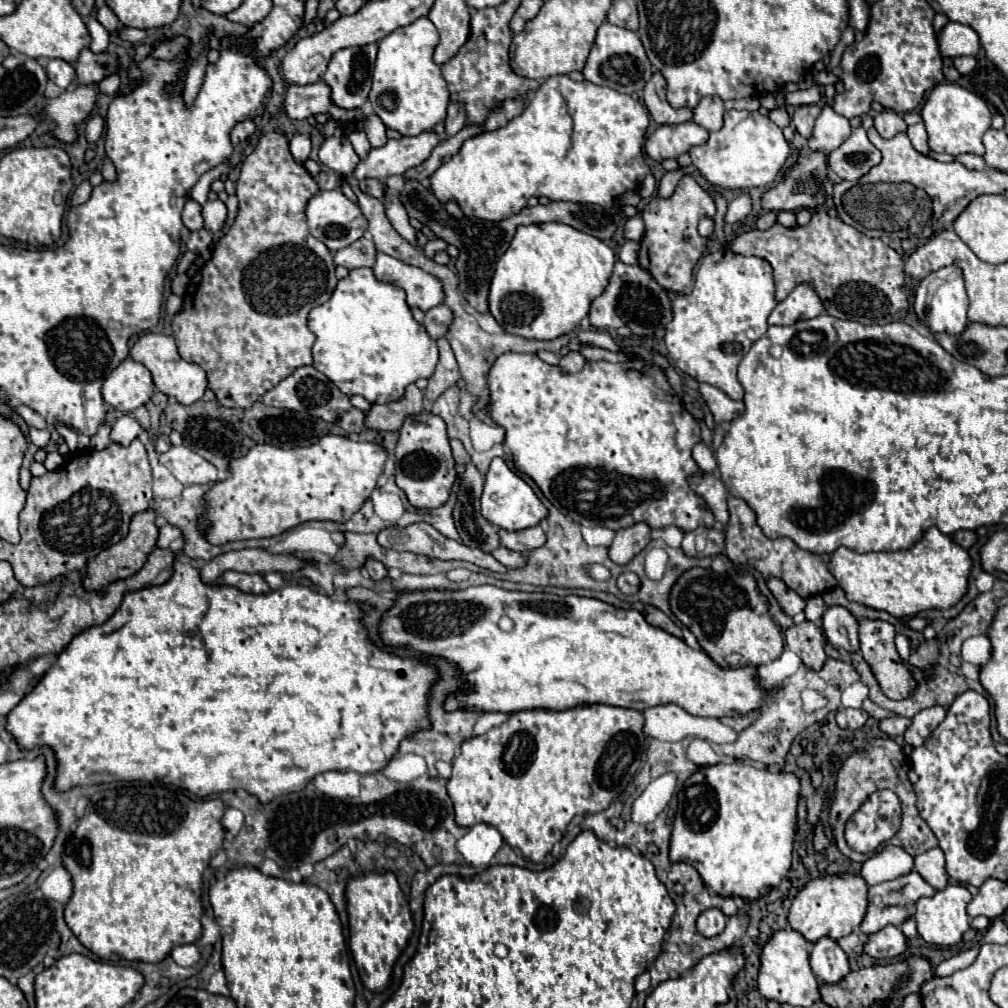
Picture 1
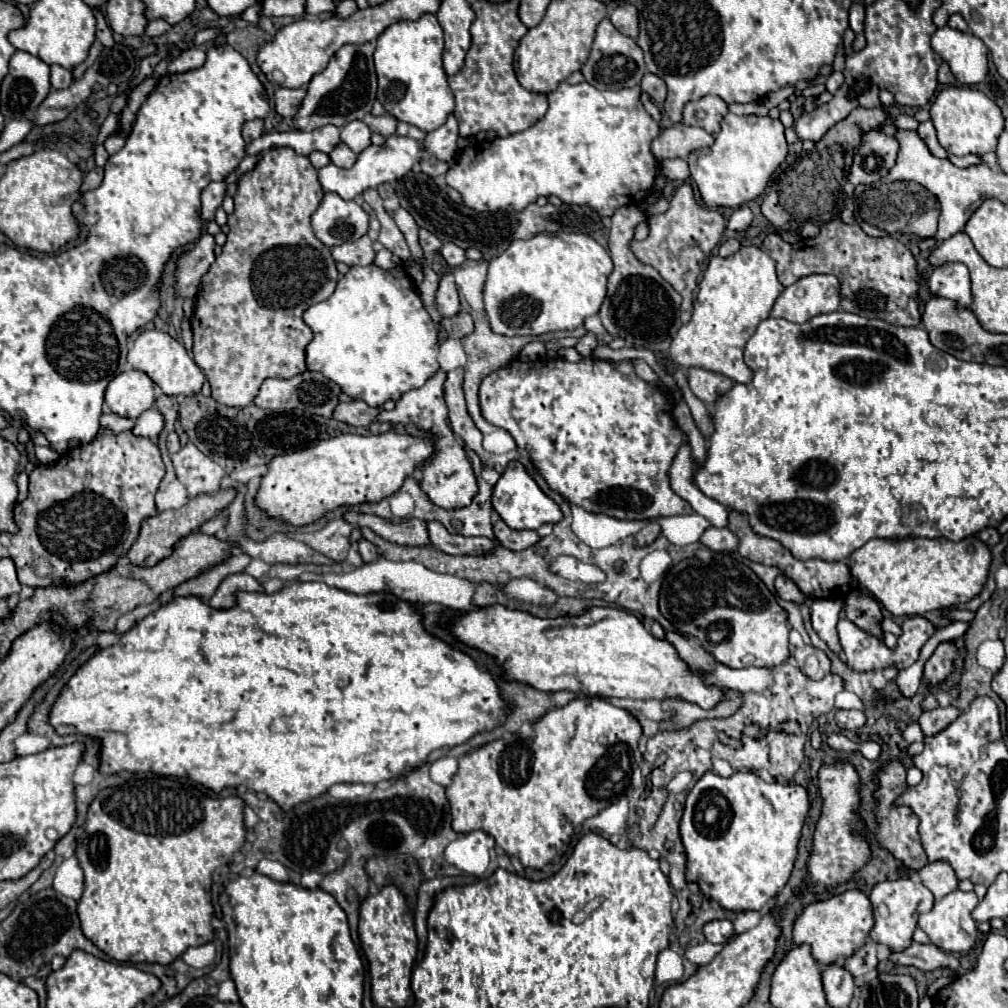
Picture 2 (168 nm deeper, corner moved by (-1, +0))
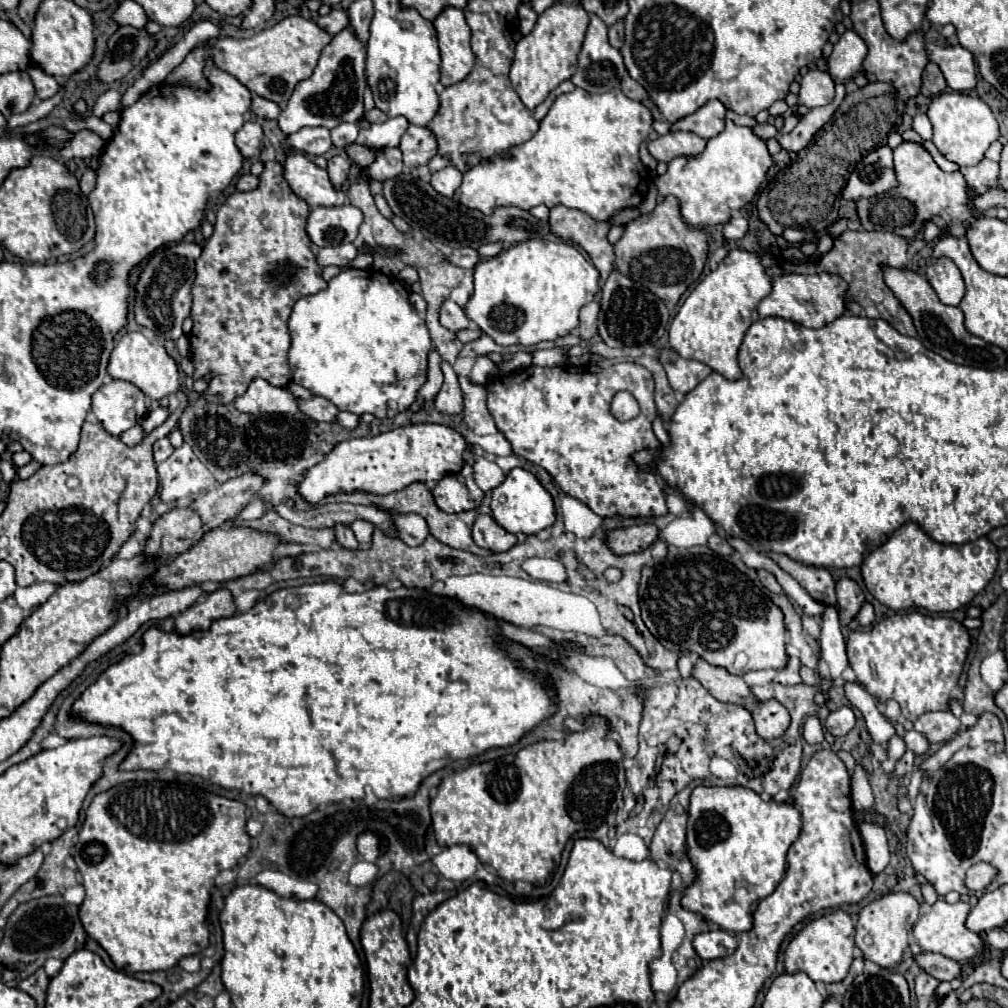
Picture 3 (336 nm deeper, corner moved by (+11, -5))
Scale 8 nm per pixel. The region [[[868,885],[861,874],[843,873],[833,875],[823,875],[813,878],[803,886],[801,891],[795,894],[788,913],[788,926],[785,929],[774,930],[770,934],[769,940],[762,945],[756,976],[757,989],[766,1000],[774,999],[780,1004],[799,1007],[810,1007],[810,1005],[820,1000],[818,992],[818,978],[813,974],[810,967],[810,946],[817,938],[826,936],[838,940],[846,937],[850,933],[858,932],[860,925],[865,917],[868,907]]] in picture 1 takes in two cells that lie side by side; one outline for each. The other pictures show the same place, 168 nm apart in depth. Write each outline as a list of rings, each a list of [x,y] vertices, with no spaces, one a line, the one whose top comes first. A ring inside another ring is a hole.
[[[861,874],[823,875],[811,879],[795,894],[788,913],[788,926],[810,943],[823,936],[838,940],[860,930],[868,903],[868,885]]]
[[[790,926],[770,934],[769,940],[762,945],[756,976],[757,989],[766,1000],[774,999],[780,1004],[799,1007],[810,1007],[813,1002],[820,1000],[818,978],[810,967],[810,946],[811,943]]]

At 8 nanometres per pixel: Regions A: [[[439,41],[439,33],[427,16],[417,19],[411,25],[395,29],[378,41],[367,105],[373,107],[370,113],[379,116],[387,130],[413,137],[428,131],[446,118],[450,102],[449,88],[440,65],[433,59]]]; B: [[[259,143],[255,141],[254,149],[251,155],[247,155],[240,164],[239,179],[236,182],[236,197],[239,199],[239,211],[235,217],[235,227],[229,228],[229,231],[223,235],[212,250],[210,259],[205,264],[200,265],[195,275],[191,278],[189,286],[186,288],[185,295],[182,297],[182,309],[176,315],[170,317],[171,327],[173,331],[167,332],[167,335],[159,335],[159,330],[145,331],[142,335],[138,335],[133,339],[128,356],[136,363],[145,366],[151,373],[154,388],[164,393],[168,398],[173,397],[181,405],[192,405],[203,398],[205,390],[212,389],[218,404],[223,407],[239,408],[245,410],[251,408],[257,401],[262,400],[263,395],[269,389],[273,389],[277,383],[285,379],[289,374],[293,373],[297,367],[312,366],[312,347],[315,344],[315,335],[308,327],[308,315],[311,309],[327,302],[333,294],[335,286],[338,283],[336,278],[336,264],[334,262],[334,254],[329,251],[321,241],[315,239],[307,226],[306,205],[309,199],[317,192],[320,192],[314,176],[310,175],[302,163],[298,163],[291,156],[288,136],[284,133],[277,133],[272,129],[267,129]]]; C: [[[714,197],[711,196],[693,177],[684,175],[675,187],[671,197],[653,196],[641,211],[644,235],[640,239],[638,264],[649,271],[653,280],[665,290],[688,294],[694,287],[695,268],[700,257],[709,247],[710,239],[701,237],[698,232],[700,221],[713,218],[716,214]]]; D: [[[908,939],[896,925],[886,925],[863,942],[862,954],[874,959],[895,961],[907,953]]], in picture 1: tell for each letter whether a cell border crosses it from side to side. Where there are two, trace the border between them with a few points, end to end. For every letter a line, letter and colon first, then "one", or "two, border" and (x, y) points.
A: one
B: two, border (170, 332), (175, 341), (177, 352), (186, 360), (194, 362), (205, 373), (208, 387)
C: one
D: one

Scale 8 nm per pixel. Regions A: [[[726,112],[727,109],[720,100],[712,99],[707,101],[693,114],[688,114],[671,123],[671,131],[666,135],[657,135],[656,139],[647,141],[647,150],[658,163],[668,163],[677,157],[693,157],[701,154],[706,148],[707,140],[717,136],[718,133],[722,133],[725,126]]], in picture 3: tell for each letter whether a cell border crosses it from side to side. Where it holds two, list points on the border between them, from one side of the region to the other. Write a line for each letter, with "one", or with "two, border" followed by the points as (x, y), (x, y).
A: two, border (671, 131), (693, 131), (706, 140)

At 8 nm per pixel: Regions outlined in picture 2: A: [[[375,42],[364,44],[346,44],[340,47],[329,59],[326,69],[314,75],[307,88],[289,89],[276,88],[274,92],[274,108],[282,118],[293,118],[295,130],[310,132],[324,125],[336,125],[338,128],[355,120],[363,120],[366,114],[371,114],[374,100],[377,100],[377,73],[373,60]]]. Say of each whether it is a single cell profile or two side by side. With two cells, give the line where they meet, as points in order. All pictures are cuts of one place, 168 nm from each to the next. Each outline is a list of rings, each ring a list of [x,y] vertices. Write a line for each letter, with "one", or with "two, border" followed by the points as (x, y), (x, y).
A: two, border (305, 88), (305, 95), (293, 114), (293, 118)

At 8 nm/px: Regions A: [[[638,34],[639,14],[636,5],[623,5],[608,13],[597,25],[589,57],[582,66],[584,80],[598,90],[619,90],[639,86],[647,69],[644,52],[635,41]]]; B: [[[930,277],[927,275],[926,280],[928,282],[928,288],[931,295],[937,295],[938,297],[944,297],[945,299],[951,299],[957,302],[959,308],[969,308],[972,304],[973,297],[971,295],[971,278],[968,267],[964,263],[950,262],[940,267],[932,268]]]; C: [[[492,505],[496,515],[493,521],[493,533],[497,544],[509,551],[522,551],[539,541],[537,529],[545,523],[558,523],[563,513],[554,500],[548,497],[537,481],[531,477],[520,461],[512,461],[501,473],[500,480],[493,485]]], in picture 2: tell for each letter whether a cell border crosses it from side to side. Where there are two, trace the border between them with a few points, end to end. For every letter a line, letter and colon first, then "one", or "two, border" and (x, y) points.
A: two, border (608, 15), (609, 21), (620, 32), (634, 40)
B: one
C: two, border (496, 517), (500, 517), (511, 528), (535, 530)

